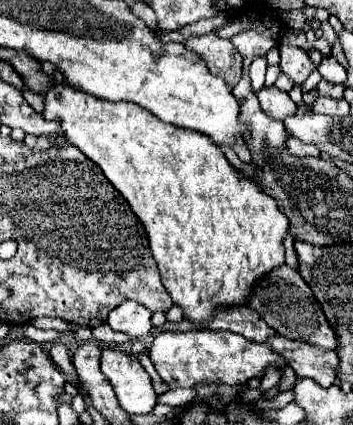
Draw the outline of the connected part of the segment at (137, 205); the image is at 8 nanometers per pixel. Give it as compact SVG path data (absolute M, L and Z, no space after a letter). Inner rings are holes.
M55 85L45 95L43 115L45 119L59 119L67 141L95 161L111 185L123 193L145 227L161 281L175 305L181 305L185 319L203 323L213 319L215 309L245 305L255 283L271 269L285 265L283 239L289 227L287 217L277 209L273 197L265 195L251 179L237 175L237 169L209 137L161 123L153 113L135 103L101 101L69 85Z

